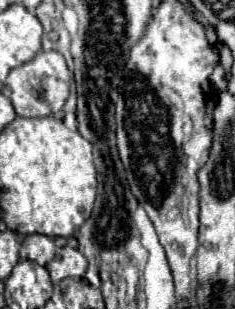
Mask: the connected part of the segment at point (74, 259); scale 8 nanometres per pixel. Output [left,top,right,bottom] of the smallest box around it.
[46,246,88,282]

